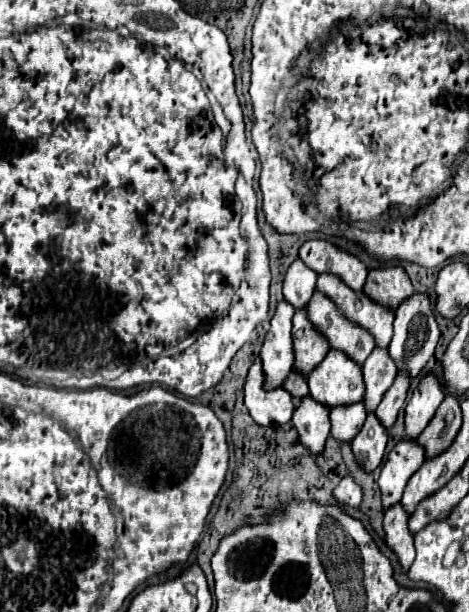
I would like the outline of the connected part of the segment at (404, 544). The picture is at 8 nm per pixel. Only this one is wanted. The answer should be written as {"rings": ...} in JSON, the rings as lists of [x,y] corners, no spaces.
{"rings":[[[394,504],[384,514],[384,540],[386,546],[398,556],[404,572],[408,572],[414,562],[414,538],[408,530],[408,514],[400,504]]]}

